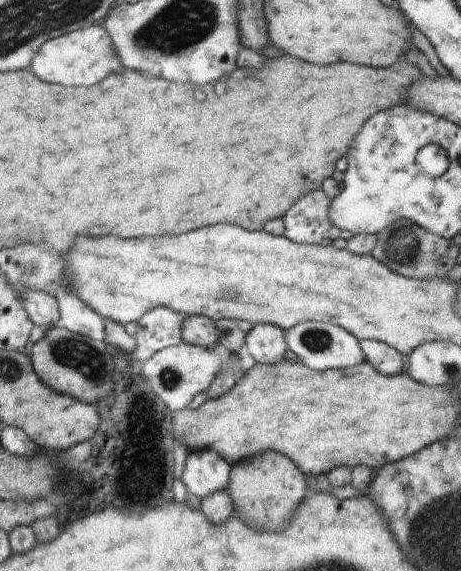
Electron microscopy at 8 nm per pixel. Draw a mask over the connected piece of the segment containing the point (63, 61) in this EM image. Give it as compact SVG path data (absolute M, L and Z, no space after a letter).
M97 24L45 41L41 49L37 49L37 53L33 55L29 71L33 71L33 75L39 77L41 81L61 83L67 87L81 87L81 85L95 85L109 73L115 71L121 73L123 69L125 67L117 57L109 33L105 31L102 24Z

